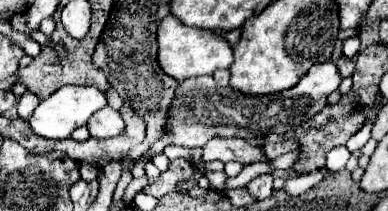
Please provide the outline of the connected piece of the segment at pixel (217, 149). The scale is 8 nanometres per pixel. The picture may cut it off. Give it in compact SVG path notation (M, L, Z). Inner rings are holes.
M216 136L206 142L204 158L206 160L238 161L242 164L252 164L252 162L262 160L262 152L260 152L260 148L252 146L244 139Z

